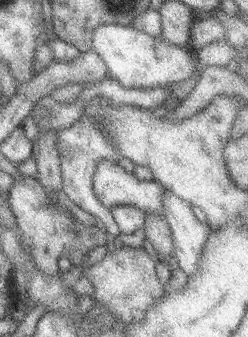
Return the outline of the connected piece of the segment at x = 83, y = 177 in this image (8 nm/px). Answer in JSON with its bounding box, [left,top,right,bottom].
[54,114,120,239]

